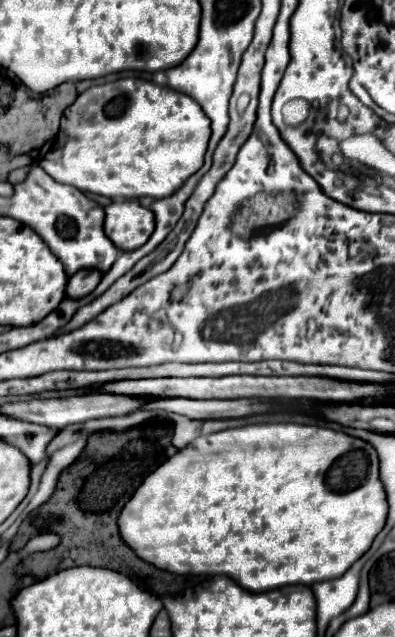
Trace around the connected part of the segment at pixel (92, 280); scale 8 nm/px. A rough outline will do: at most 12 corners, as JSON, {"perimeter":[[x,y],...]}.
{"perimeter":[[78,271],[68,279],[66,297],[80,299],[100,283],[100,271]]}

